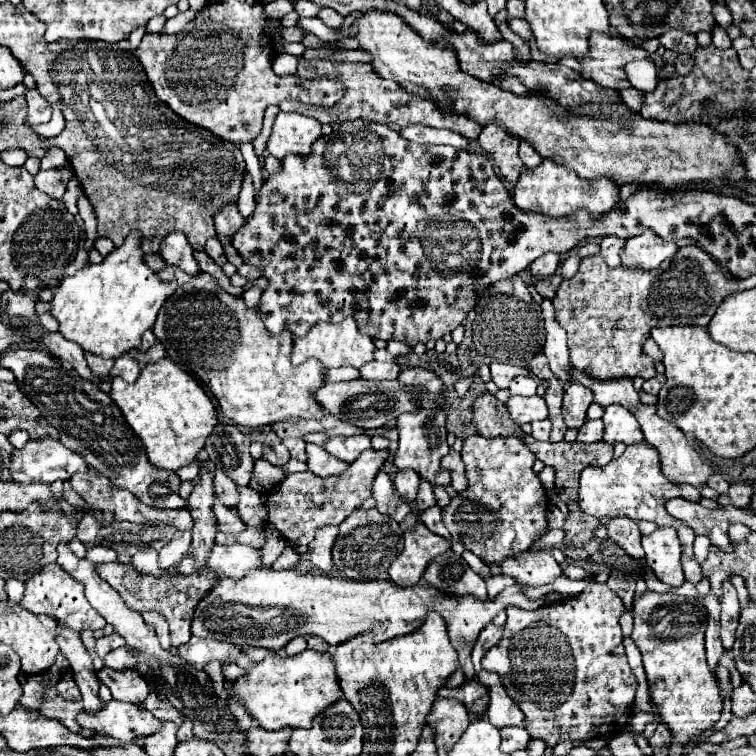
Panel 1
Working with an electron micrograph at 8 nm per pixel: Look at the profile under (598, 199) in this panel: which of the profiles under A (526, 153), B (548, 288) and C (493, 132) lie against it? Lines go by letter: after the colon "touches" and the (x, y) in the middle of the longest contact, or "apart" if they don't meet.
A: touches (535, 167)
B: apart
C: touches (520, 174)

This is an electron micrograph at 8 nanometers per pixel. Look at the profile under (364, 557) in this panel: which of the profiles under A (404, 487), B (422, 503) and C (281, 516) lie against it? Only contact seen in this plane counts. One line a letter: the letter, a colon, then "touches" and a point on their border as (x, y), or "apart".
A: apart
B: apart
C: touches (349, 515)

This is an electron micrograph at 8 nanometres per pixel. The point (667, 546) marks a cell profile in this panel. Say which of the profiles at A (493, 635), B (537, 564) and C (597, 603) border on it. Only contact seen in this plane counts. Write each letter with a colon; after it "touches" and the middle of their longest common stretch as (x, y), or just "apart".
A: apart
B: apart
C: apart

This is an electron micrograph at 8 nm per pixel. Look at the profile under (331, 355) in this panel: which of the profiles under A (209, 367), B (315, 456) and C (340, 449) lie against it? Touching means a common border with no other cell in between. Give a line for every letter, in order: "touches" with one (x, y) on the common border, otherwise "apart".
A: touches (306, 360)
B: apart
C: apart

